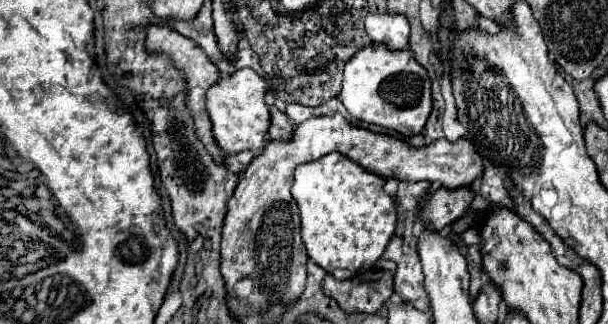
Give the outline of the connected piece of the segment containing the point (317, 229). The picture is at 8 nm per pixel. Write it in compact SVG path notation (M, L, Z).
M333 152L295 170L293 198L301 212L301 236L309 258L337 280L351 280L373 268L397 226L395 200L383 190L385 180Z

